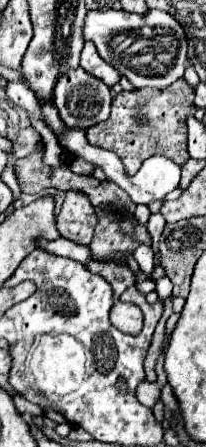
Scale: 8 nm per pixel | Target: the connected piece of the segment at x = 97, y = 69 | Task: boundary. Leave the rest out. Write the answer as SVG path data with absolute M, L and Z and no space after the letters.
M85 42L83 52L81 52L81 68L85 68L89 74L93 74L95 78L103 80L109 88L115 86L121 78L121 74L117 70L113 70L113 66L109 66L95 50L95 46L91 42Z

